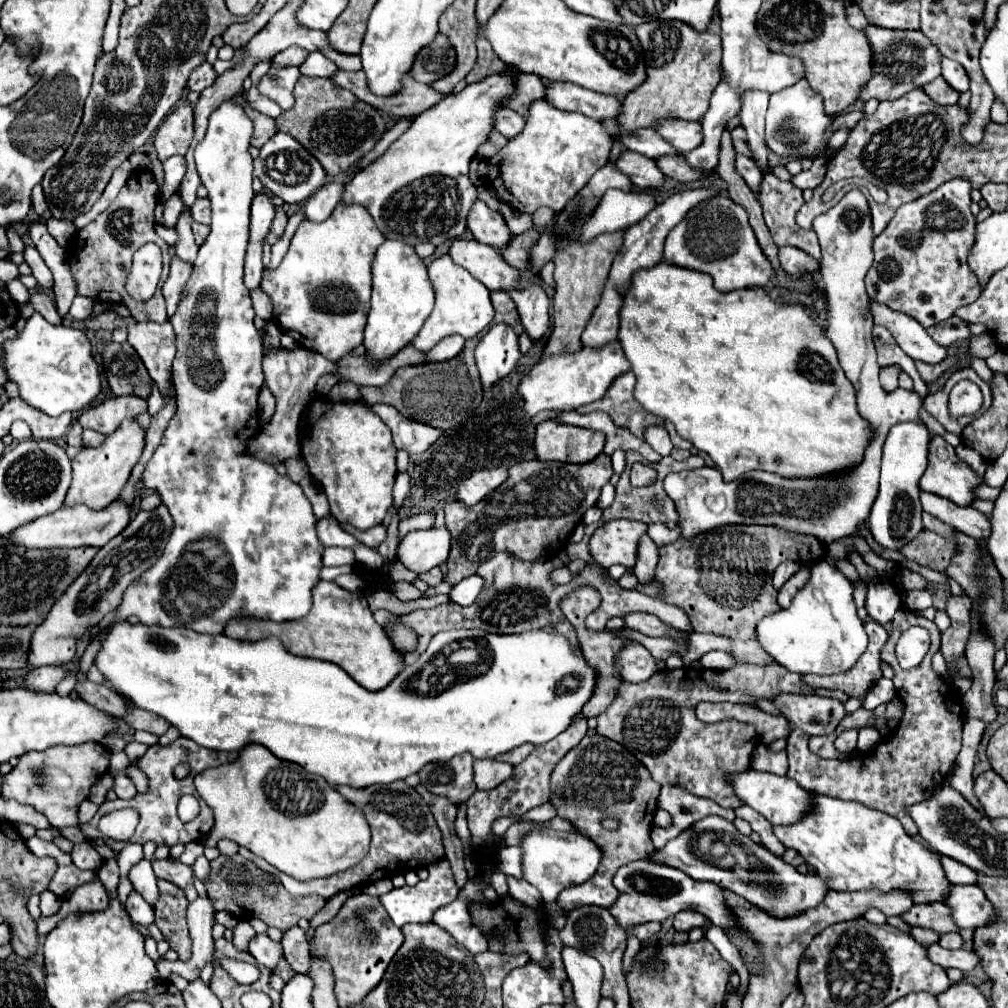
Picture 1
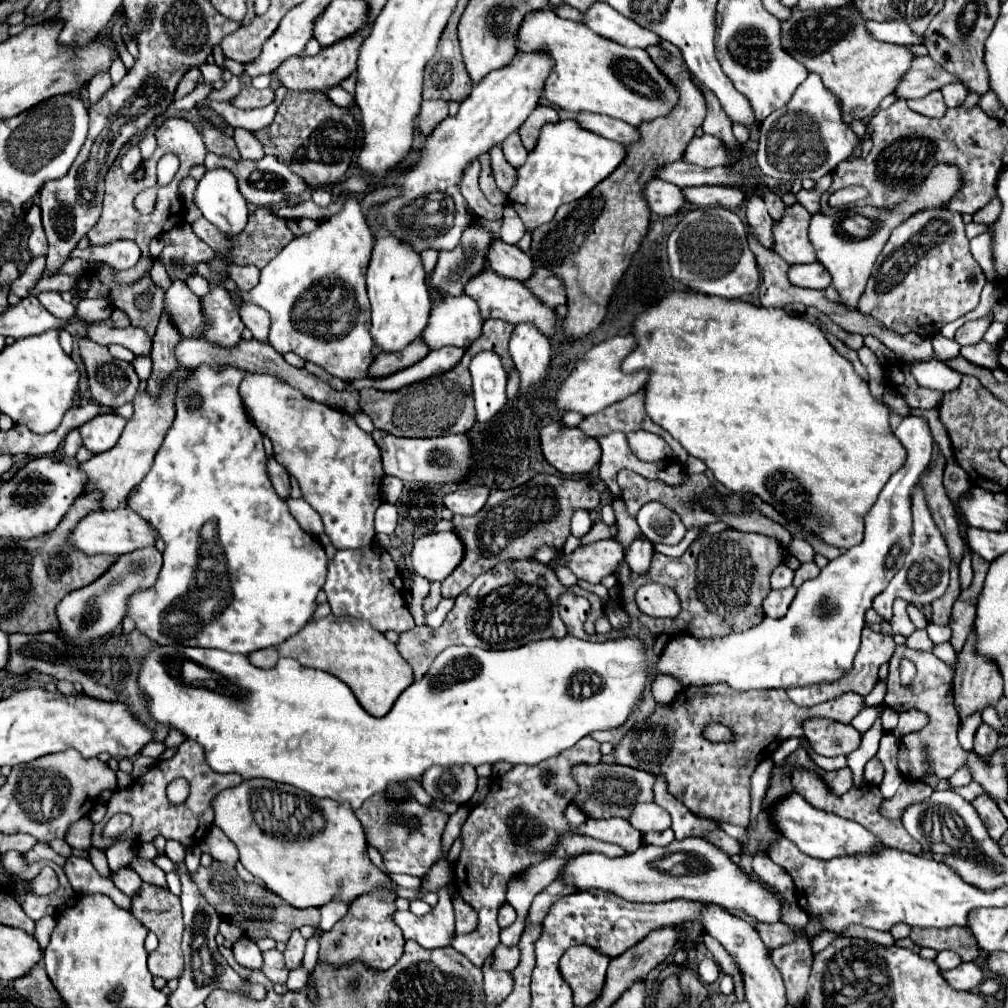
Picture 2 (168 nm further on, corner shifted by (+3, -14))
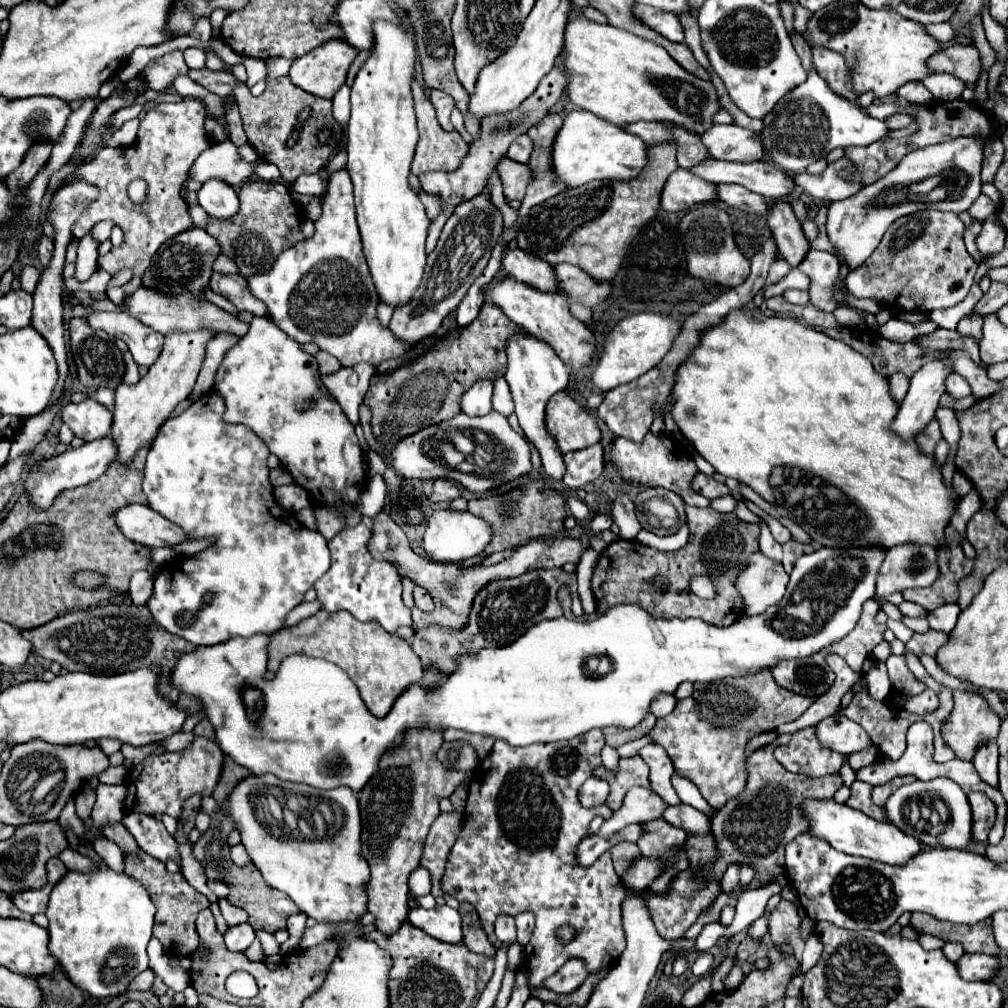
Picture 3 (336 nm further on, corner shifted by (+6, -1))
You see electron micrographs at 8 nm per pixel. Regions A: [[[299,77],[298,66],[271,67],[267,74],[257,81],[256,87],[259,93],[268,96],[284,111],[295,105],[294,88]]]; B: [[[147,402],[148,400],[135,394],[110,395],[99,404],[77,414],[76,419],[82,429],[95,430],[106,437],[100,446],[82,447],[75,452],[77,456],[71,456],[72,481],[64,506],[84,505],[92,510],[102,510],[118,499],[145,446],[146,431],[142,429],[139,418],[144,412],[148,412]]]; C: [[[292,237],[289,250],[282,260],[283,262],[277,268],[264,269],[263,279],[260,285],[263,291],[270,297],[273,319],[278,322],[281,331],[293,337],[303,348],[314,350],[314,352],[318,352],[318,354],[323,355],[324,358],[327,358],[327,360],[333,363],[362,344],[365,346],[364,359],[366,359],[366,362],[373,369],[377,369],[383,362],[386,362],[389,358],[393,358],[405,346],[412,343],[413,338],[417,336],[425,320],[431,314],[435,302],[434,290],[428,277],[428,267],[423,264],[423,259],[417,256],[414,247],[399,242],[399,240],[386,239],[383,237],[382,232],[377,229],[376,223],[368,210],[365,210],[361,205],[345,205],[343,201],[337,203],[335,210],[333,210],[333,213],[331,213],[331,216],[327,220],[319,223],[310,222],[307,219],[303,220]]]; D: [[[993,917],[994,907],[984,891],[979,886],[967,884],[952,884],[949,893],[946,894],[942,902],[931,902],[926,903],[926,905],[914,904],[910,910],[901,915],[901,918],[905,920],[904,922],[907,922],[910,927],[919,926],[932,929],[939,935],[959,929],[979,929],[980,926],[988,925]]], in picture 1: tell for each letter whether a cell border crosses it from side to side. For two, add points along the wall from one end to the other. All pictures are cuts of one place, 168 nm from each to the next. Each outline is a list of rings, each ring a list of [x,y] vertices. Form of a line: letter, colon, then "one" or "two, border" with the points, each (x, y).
A: one
B: two, border (138, 419), (126, 418), (106, 436)
C: two, border (386, 239), (375, 251), (371, 263), (371, 294), (363, 329), (362, 343)
D: two, border (942, 900), (948, 907), (952, 922), (958, 929)

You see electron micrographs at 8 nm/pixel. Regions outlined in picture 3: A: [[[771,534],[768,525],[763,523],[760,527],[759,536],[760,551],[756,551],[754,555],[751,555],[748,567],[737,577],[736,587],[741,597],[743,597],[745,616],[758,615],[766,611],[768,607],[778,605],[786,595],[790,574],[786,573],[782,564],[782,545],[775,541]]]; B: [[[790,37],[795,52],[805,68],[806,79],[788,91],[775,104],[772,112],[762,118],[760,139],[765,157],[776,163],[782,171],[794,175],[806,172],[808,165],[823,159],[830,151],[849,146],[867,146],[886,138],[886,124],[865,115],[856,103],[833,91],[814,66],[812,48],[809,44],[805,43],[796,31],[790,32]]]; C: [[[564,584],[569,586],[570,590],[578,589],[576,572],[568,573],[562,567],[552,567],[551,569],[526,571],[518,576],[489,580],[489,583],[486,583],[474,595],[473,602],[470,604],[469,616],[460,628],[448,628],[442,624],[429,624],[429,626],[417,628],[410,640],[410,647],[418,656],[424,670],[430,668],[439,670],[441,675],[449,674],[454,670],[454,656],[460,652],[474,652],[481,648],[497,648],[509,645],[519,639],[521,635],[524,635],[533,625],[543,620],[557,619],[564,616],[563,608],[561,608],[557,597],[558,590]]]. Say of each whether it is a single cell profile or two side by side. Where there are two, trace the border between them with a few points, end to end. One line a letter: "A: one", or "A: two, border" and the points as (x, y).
A: two, border (759, 552), (770, 558), (781, 563)
B: one
C: one

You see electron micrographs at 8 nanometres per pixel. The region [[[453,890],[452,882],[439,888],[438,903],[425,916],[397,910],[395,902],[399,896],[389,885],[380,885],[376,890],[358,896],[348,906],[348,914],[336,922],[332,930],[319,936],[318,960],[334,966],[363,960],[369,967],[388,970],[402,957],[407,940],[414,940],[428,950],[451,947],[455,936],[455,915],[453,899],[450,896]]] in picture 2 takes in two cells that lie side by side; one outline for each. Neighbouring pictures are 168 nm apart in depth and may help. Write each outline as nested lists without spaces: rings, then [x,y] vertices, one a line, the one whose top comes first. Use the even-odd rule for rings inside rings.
[[[453,883],[439,888],[436,906],[425,916],[417,916],[411,911],[397,910],[393,917],[405,941],[414,940],[428,950],[451,947],[455,936],[455,915],[450,893]]]
[[[389,885],[379,888],[354,899],[348,906],[346,916],[334,924],[332,930],[319,936],[318,960],[334,966],[343,966],[353,960],[363,960],[369,967],[388,970],[394,966],[405,948],[405,938],[393,920],[397,912],[396,899],[398,894]]]

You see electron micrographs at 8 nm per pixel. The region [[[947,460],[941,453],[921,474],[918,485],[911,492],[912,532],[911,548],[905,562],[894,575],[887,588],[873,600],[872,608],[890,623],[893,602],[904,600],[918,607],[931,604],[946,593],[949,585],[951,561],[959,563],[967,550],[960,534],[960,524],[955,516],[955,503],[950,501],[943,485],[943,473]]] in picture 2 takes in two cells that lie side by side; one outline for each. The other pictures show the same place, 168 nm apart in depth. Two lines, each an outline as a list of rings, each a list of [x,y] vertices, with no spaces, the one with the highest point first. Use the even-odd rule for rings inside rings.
[[[941,453],[921,474],[918,485],[922,486],[925,500],[937,529],[942,532],[951,561],[959,563],[967,550],[960,534],[960,524],[955,516],[955,503],[950,501],[943,485],[943,473],[947,460]]]
[[[916,485],[911,492],[912,532],[911,548],[906,555],[905,562],[898,573],[894,575],[887,588],[873,600],[872,608],[890,623],[893,613],[893,602],[897,599],[904,600],[908,605],[918,607],[931,604],[946,593],[949,585],[949,572],[951,559],[948,545],[945,543],[942,532],[937,529],[925,500],[923,488]]]

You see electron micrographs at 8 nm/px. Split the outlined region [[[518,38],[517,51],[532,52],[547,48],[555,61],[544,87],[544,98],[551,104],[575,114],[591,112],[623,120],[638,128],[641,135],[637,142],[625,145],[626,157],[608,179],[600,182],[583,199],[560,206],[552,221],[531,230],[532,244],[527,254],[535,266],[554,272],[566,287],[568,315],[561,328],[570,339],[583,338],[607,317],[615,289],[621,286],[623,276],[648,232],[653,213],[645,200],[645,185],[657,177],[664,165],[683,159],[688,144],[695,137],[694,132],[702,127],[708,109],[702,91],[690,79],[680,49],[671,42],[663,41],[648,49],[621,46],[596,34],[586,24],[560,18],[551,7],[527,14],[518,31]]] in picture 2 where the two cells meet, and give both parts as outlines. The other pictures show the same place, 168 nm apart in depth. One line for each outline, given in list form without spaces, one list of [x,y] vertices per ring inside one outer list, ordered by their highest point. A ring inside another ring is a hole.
[[[551,7],[527,14],[518,31],[518,38],[517,51],[532,52],[547,48],[550,52],[555,66],[546,79],[544,98],[562,110],[575,114],[591,112],[608,116],[638,128],[655,118],[669,116],[678,104],[679,92],[676,85],[658,69],[647,49],[621,46],[596,34],[586,24],[560,18]]]
[[[663,41],[656,46],[650,46],[647,51],[658,69],[676,85],[679,92],[678,104],[669,116],[655,118],[638,127],[640,140],[625,145],[626,157],[620,163],[619,168],[608,176],[608,179],[600,182],[583,199],[560,206],[552,221],[531,230],[532,244],[527,254],[530,255],[535,266],[554,272],[565,284],[568,315],[561,328],[570,339],[587,337],[607,317],[615,289],[621,286],[623,276],[632,263],[633,256],[642,245],[643,238],[651,224],[653,213],[645,200],[645,185],[657,177],[657,173],[664,165],[683,159],[688,144],[695,137],[694,132],[702,127],[707,114],[708,109],[702,91],[699,91],[699,88],[690,79],[690,73],[680,49],[671,42]]]

